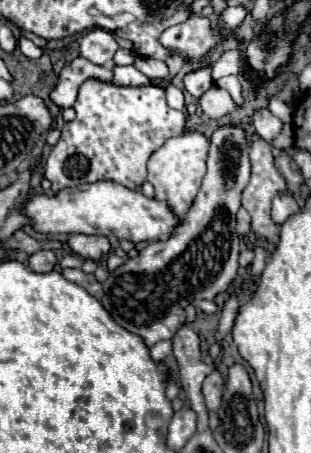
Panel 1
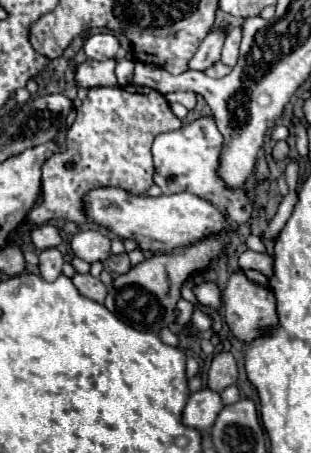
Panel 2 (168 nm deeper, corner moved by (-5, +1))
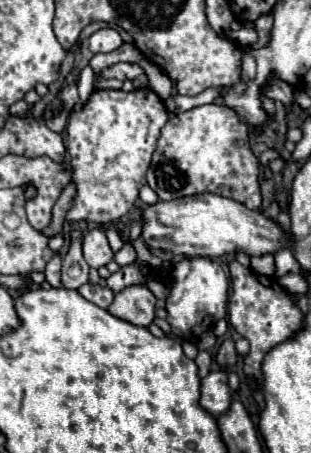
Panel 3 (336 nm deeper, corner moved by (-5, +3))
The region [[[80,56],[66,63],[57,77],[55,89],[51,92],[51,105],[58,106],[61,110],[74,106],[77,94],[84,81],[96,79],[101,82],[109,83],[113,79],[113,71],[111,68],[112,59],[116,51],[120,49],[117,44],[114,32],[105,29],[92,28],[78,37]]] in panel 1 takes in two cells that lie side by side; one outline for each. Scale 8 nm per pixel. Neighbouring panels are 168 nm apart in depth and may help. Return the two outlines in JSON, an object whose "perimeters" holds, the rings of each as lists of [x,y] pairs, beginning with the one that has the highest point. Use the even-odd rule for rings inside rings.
{"perimeters":[[[[92,28],[78,37],[80,57],[90,63],[111,67],[113,56],[120,49],[114,32]]],[[[76,57],[66,63],[57,77],[55,89],[51,92],[51,105],[58,106],[61,110],[74,106],[77,94],[84,81],[96,79],[109,83],[113,79],[111,67],[90,63],[82,57]]]]}

